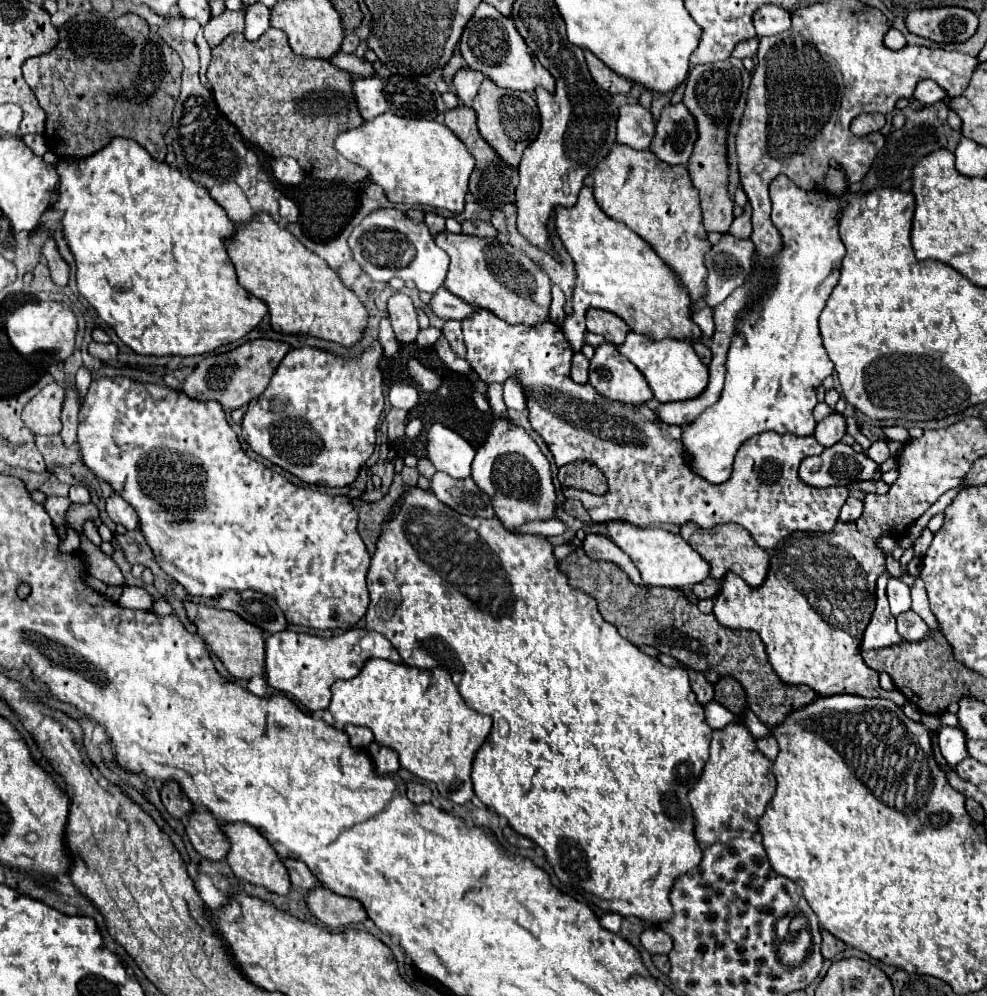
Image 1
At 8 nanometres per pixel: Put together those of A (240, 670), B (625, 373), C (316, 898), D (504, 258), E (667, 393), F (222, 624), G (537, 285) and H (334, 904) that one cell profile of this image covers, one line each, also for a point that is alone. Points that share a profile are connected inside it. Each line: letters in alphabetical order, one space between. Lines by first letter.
A F
B
C H
D G
E

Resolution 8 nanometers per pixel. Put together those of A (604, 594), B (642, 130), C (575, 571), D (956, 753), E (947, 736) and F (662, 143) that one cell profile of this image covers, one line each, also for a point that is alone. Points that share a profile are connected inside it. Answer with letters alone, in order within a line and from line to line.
A C
B
D E
F

